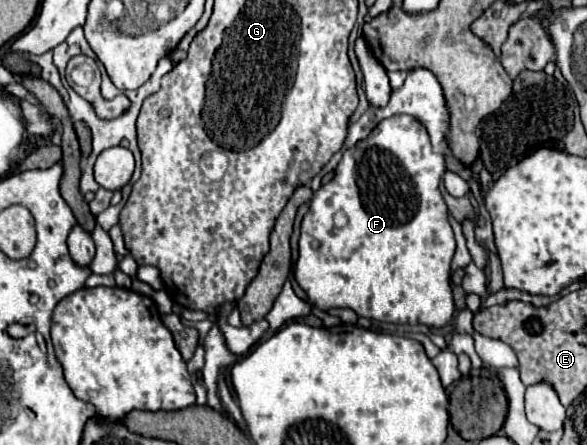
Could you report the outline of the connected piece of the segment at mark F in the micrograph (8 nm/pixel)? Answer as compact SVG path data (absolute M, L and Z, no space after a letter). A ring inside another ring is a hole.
M394 115L380 121L368 139L354 149L346 149L334 177L322 185L310 209L302 219L300 249L296 261L296 281L308 295L308 301L322 309L348 307L360 317L386 323L422 323L442 329L454 315L450 289L450 261L456 241L448 223L448 207L438 191L440 177L446 169L444 155L432 151L428 131L412 115ZM342 211L348 217L344 227L334 225L334 215Z

